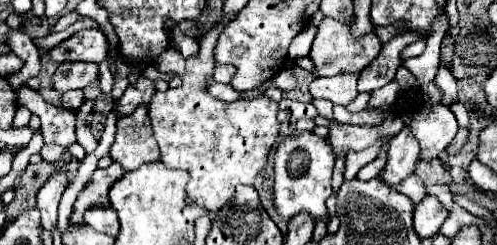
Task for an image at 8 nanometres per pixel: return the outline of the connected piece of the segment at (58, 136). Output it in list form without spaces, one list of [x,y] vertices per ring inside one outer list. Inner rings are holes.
[[[21,86],[17,96],[19,104],[27,106],[41,118],[41,134],[45,138],[41,158],[49,162],[59,160],[65,154],[67,146],[75,142],[75,116],[79,110],[65,110],[47,104],[37,92],[31,92],[31,88],[27,86]]]

